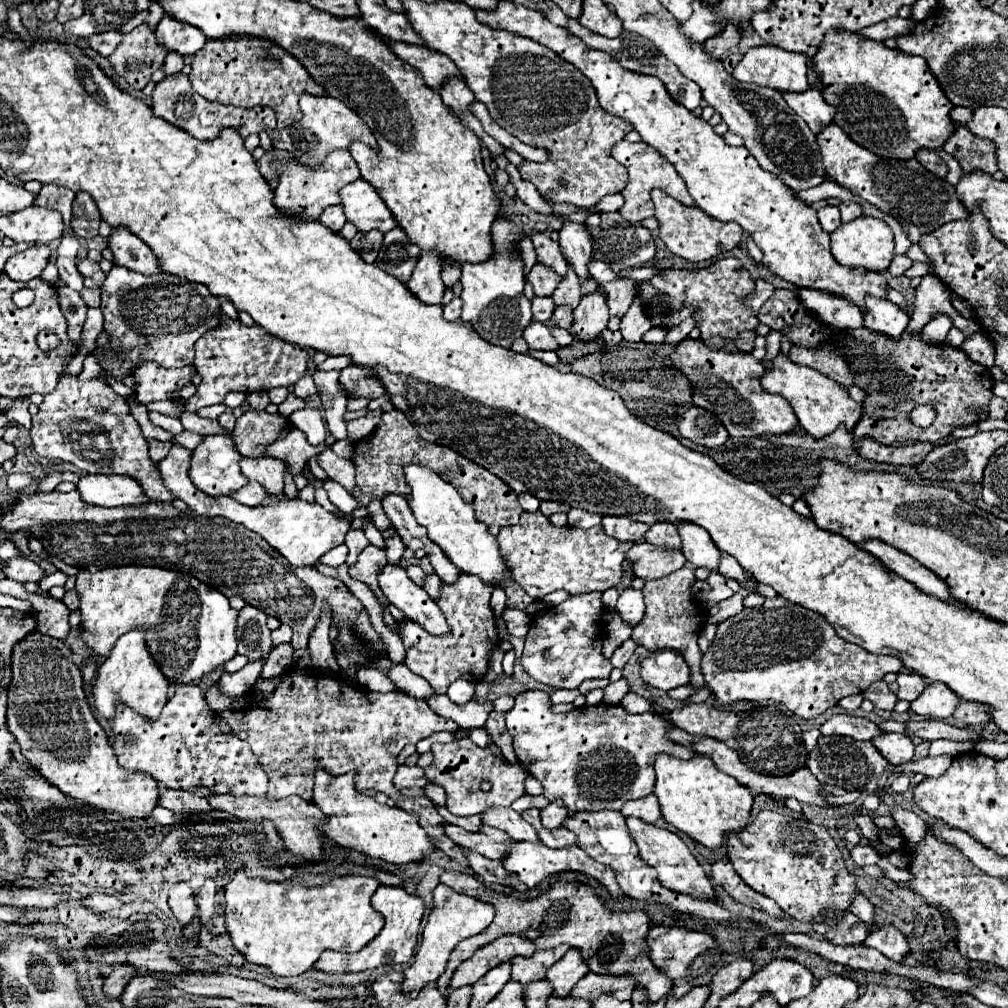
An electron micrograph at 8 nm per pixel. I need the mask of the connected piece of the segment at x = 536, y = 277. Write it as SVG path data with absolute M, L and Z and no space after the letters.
M535 264L527 276L527 282L533 286L535 296L551 296L559 286L561 278L553 270L547 270L543 264Z

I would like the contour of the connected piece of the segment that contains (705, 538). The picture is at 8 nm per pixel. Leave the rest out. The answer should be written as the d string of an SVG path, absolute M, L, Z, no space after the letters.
M683 524L677 528L683 540L683 554L687 562L691 562L695 568L707 568L715 572L721 562L721 552L711 542L711 536L701 526L693 526L693 524Z

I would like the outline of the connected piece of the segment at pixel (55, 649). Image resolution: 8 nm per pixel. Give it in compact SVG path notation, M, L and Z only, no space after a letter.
M33 632L27 640L15 646L13 654L13 680L9 686L9 706L7 706L7 724L11 734L21 746L21 754L39 770L47 782L57 786L65 796L83 800L89 806L105 812L121 814L123 818L151 818L153 808L159 804L159 784L149 774L131 774L117 764L115 752L105 736L105 730L95 720L85 692L81 670L73 662L73 652L63 644L63 640L43 636Z

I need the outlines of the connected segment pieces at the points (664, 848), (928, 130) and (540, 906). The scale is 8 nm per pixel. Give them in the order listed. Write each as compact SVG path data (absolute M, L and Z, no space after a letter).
M627 818L627 826L631 830L633 840L639 846L641 858L649 866L653 866L657 870L659 882L665 888L669 888L673 892L679 892L679 894L687 894L691 898L699 898L699 900L701 898L707 898L707 900L715 900L717 898L715 890L713 890L713 886L709 882L709 878L703 872L703 868L699 866L699 862L695 860L695 856L689 852L689 848L685 846L685 842L677 834L673 834L669 830L663 830L663 828L657 828L657 826L647 826L645 822L639 822L637 818Z
M831 30L813 58L823 82L823 98L837 108L835 124L859 146L881 158L909 160L923 148L939 150L955 132L949 116L951 102L927 70L921 56L891 50L881 42Z
M443 872L441 884L453 888L459 894L467 894L477 900L483 900L495 908L495 918L483 932L461 940L453 948L447 968L437 980L437 990L441 994L445 994L445 986L461 962L471 958L475 950L487 946L489 942L505 934L519 934L535 942L539 950L551 950L551 948L557 948L559 944L567 944L569 948L575 948L581 952L581 958L589 966L589 972L633 978L637 988L647 990L647 1002L651 1004L661 1000L671 990L671 982L667 982L667 978L663 978L663 974L659 974L659 970L655 970L655 966L651 966L651 960L647 958L647 942L645 942L647 930L649 930L647 914L645 912L611 912L595 896L593 888L585 884L557 882L549 890L545 890L537 900L517 900L517 898L499 894L491 888L485 888L479 880L467 874Z

